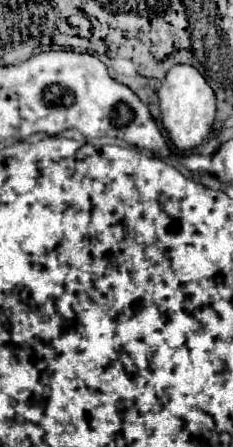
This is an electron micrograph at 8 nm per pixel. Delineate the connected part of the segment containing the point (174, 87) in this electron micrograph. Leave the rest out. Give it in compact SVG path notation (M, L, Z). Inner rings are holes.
M175 65L169 69L159 89L159 107L163 113L163 127L179 149L197 147L211 131L215 121L215 93L207 79L193 65Z

